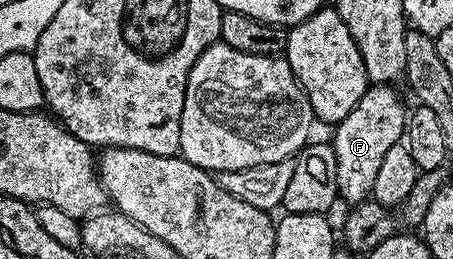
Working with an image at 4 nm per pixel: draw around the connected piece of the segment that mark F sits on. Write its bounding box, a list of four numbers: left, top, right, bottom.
[332,84,408,206]

